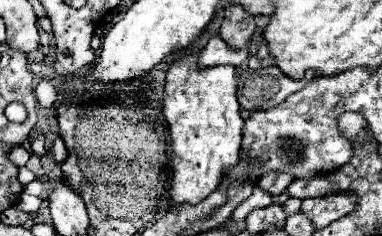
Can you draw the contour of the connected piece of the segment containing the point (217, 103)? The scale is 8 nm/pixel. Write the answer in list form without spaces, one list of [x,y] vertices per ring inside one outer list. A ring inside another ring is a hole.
[[[197,55],[177,61],[165,81],[163,117],[171,135],[173,157],[169,205],[199,203],[219,189],[223,177],[239,163],[241,147],[241,107],[237,103],[237,73],[231,65],[211,69],[197,67]]]

